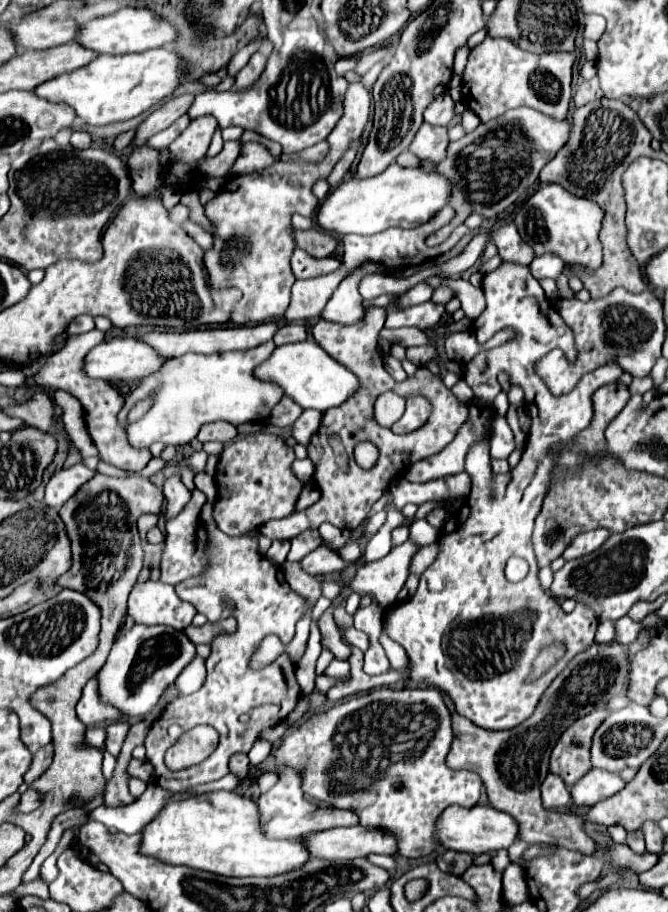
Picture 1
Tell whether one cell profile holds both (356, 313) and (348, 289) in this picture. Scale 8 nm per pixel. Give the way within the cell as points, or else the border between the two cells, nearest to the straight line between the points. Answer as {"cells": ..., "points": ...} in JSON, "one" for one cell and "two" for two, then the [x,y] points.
{"cells":"one","points":[[348,303]]}

